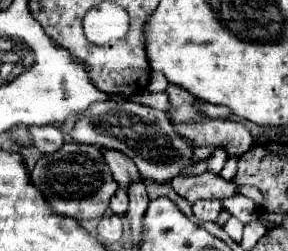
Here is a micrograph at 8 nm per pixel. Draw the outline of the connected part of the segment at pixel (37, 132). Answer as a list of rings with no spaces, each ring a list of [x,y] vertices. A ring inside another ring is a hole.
[[[32,127],[30,133],[34,137],[34,147],[42,153],[56,153],[68,141],[58,127]]]

